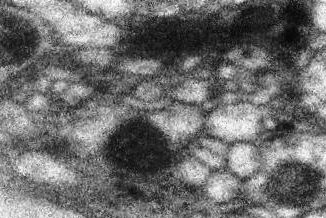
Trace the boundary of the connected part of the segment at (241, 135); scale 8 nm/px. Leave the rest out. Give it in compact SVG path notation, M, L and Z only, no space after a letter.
M254 103L218 104L204 119L203 131L212 138L232 143L254 143L264 131L259 108Z

